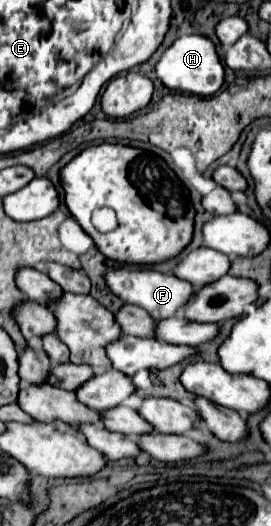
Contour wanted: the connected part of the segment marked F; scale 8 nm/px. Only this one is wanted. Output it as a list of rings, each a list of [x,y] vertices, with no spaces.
[[[124,267],[124,269],[118,269],[118,271],[108,271],[108,287],[112,287],[112,291],[116,291],[116,295],[124,303],[138,305],[138,307],[146,309],[156,321],[178,315],[178,311],[184,309],[194,297],[194,287],[188,281],[182,281],[176,275],[158,273],[154,269]]]

